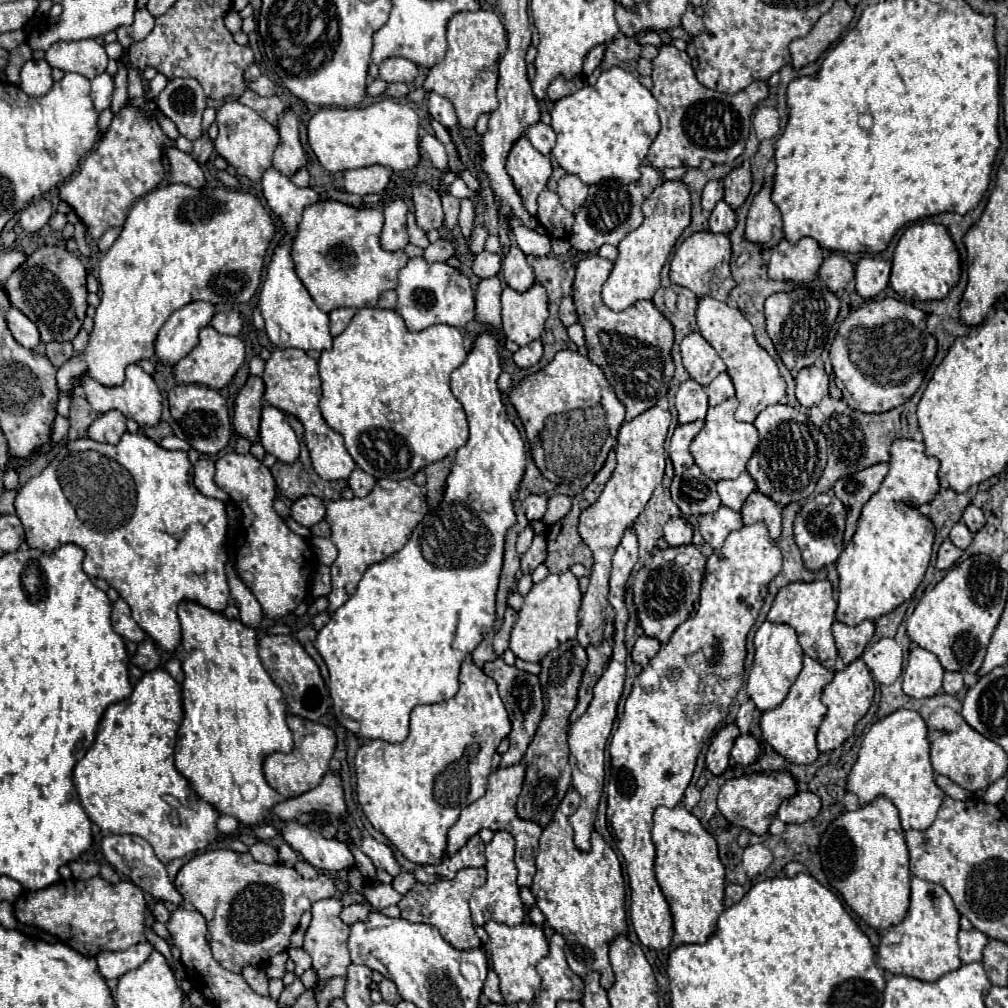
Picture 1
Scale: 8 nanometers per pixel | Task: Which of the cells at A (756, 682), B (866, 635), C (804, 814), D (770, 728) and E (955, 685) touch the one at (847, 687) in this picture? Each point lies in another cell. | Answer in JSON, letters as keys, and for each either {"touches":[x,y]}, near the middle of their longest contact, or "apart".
{"A":"apart","B":{"touches":[851,662]},"C":"apart","D":{"touches":[825,713]},"E":"apart"}

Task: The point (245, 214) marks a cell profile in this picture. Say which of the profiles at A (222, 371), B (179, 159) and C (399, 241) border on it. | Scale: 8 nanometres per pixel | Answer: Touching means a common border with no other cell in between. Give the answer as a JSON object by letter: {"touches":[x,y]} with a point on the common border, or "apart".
{"A":"apart","B":{"touches":[187,184]},"C":"apart"}

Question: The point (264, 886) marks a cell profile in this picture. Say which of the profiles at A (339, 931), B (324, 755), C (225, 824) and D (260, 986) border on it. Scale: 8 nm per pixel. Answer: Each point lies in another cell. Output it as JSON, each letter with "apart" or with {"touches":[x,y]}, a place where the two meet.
{"A":{"touches":[320,899]},"B":"apart","C":"apart","D":{"touches":[251,964]}}

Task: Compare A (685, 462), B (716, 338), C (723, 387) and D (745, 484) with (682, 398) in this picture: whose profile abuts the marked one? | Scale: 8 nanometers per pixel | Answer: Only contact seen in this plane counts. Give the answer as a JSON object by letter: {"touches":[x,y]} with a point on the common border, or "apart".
{"A":{"touches":[691,421]},"B":"apart","C":{"touches":[707,396]},"D":"apart"}

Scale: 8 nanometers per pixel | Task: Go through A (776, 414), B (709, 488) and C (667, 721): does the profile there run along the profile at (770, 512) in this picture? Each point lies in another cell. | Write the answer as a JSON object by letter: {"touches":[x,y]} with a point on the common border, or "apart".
{"A":{"touches":[769,497]},"B":"apart","C":{"touches":[765,525]}}

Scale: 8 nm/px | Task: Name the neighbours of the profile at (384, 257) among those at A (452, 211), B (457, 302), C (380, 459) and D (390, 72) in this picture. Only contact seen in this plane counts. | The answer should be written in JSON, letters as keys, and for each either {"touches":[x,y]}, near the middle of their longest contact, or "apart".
{"A":"apart","B":{"touches":[399,272]},"C":{"touches":[366,307]},"D":"apart"}

